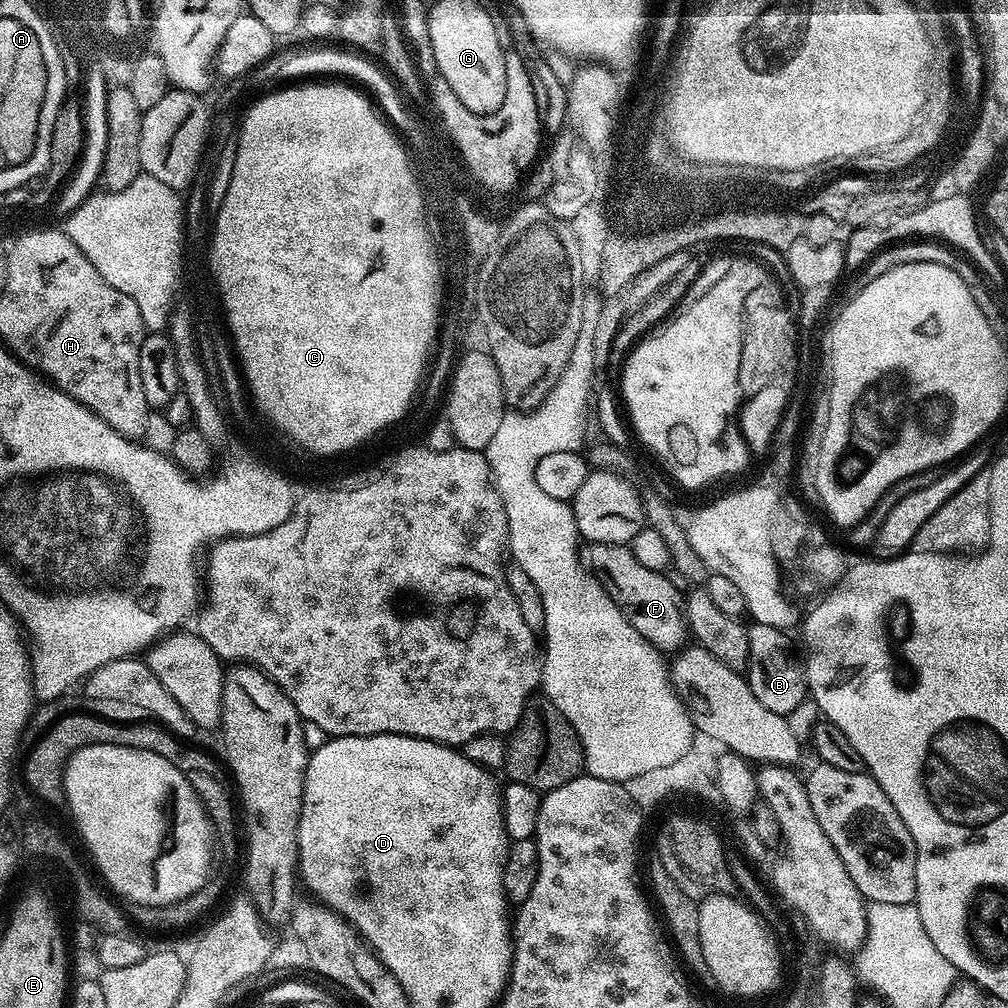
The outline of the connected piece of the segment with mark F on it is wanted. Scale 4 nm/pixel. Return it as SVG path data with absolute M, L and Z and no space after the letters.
M585 543L580 548L580 563L604 587L606 594L610 594L630 626L634 626L634 630L638 630L642 638L652 643L653 648L676 650L685 643L684 632L686 636L689 627L684 618L682 592L667 580L664 572L655 572L642 566L642 562L634 558L629 545Z

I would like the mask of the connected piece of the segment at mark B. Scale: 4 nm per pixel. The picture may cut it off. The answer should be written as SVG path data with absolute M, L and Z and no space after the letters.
M753 623L748 628L750 654L746 677L755 698L775 714L788 718L792 716L791 712L803 702L804 696L806 700L806 672L802 664L800 669L800 664L796 661L796 656L792 653L786 637L788 636L783 631L772 626Z

